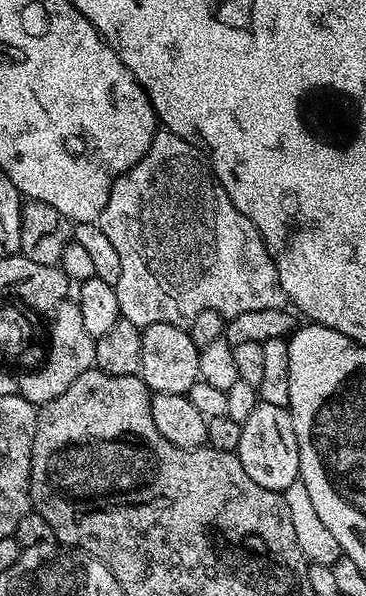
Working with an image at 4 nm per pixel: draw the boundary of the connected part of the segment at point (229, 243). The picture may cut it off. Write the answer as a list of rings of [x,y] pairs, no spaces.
[[[167,131],[157,132],[156,138],[150,143],[150,151],[146,151],[146,155],[142,155],[142,159],[138,163],[134,163],[134,167],[130,167],[130,171],[122,174],[112,185],[110,199],[106,199],[106,207],[102,211],[98,224],[102,231],[106,231],[106,239],[110,239],[111,245],[118,251],[118,259],[122,263],[122,275],[118,275],[118,283],[115,287],[120,316],[130,323],[141,327],[150,323],[174,323],[187,327],[192,325],[194,319],[198,319],[198,315],[202,315],[202,311],[207,309],[218,311],[227,319],[242,315],[242,311],[282,309],[289,304],[286,291],[282,291],[282,283],[278,279],[274,259],[270,255],[258,227],[254,227],[254,223],[250,219],[246,219],[246,215],[242,215],[242,211],[238,211],[238,207],[234,207],[230,195],[226,195],[222,183],[212,172],[212,166],[202,156],[201,150],[191,141],[185,141],[183,137]]]

